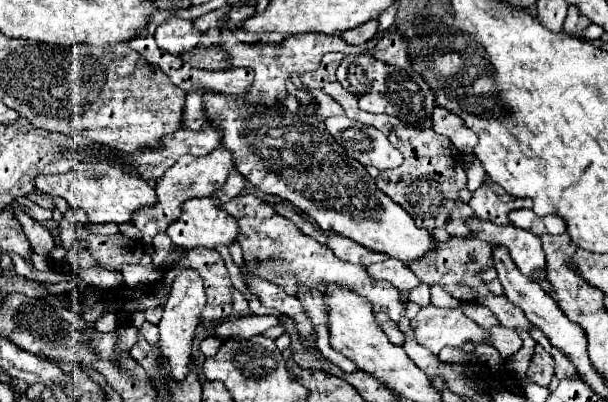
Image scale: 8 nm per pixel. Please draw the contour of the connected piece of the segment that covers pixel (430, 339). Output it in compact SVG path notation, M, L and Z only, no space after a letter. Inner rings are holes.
M425 306L419 310L417 318L411 320L411 332L417 344L425 346L433 354L439 354L445 346L459 348L465 342L489 342L489 332L469 320L461 308L441 310L435 306Z

